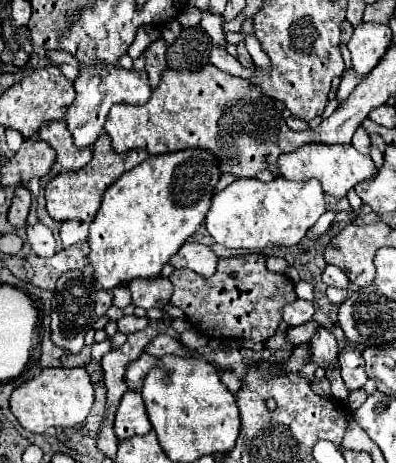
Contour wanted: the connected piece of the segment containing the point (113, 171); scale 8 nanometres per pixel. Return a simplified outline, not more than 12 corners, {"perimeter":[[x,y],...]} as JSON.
{"perimeter":[[100,132],[90,164],[44,188],[58,222],[92,222],[104,190],[146,150],[114,152]]}

